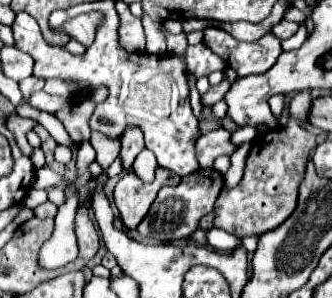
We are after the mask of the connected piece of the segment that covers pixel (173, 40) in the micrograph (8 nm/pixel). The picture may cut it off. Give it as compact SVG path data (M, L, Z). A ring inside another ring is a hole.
M163 23L161 29L162 33L167 39L167 53L169 55L177 55L179 57L181 57L181 55L184 55L188 46L186 34L170 34L165 30Z

